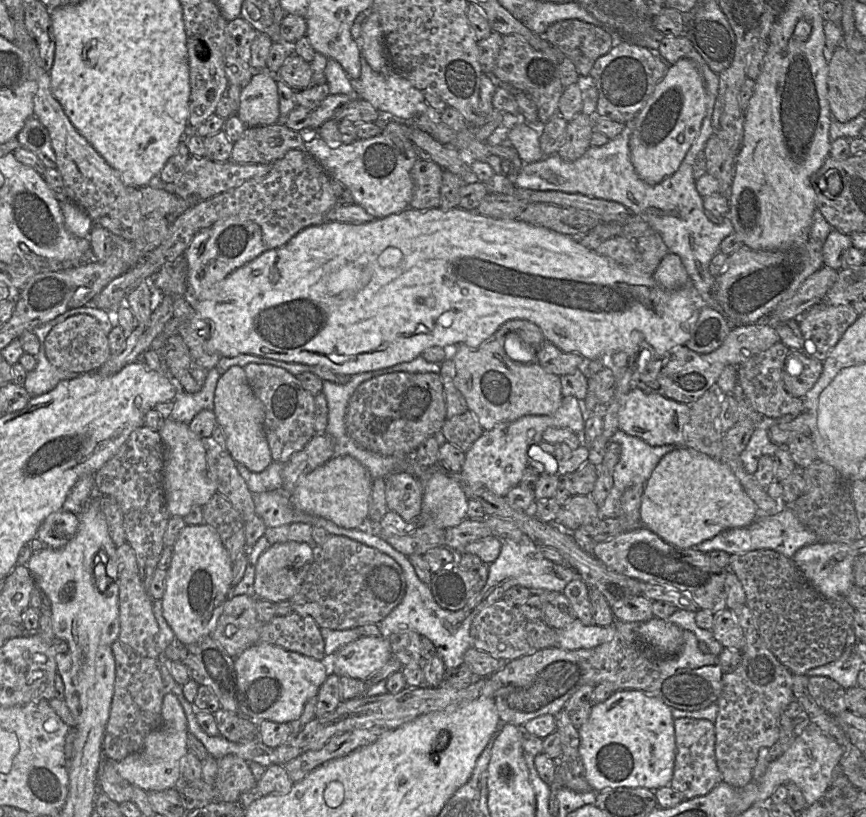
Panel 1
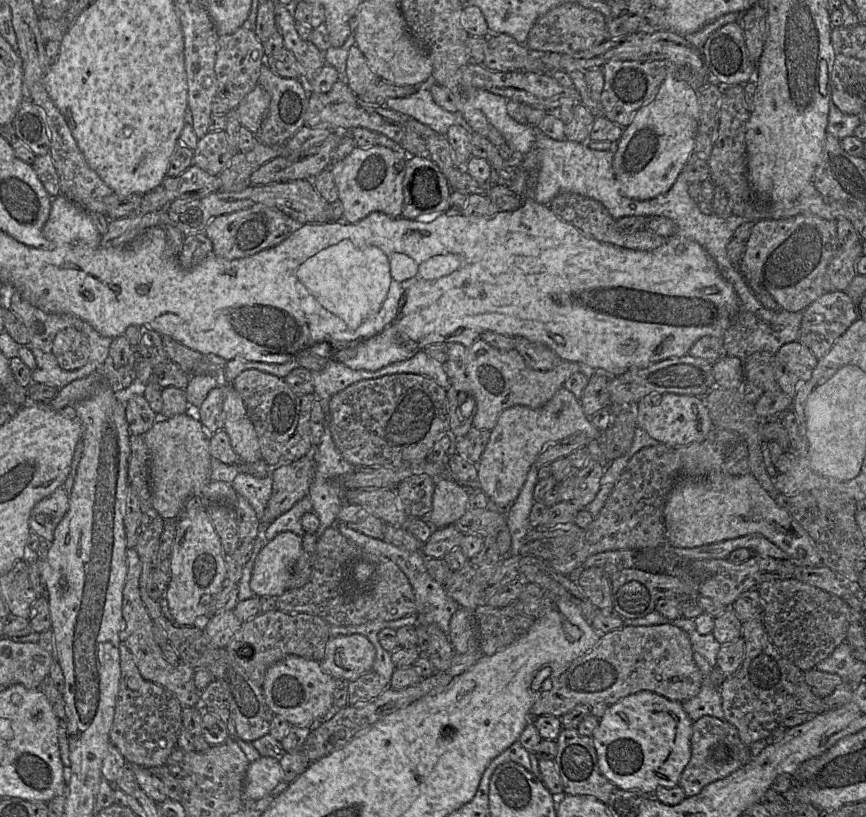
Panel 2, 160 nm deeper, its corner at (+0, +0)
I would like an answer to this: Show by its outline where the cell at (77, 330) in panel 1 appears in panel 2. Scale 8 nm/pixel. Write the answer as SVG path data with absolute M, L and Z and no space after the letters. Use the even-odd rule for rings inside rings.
M67 327L56 334L52 351L62 369L74 371L83 367L88 361L90 344L83 332Z

